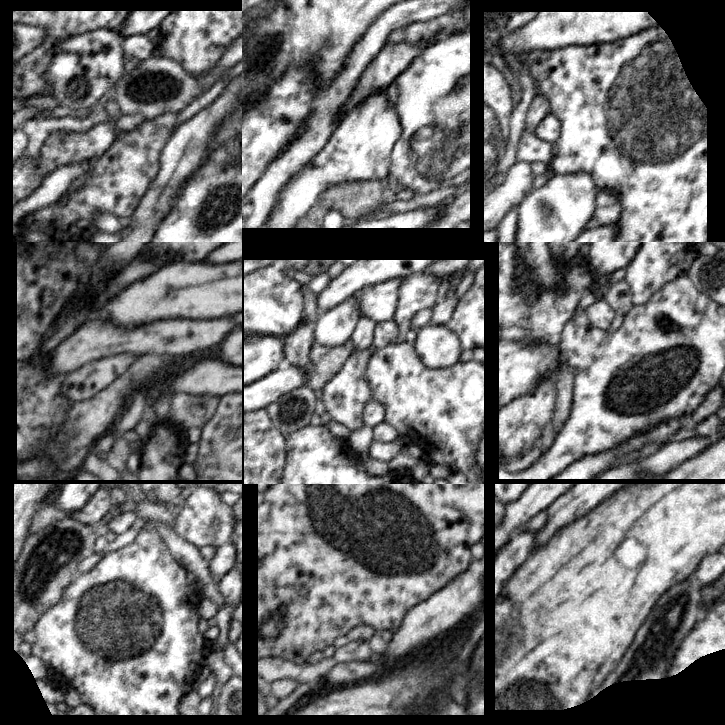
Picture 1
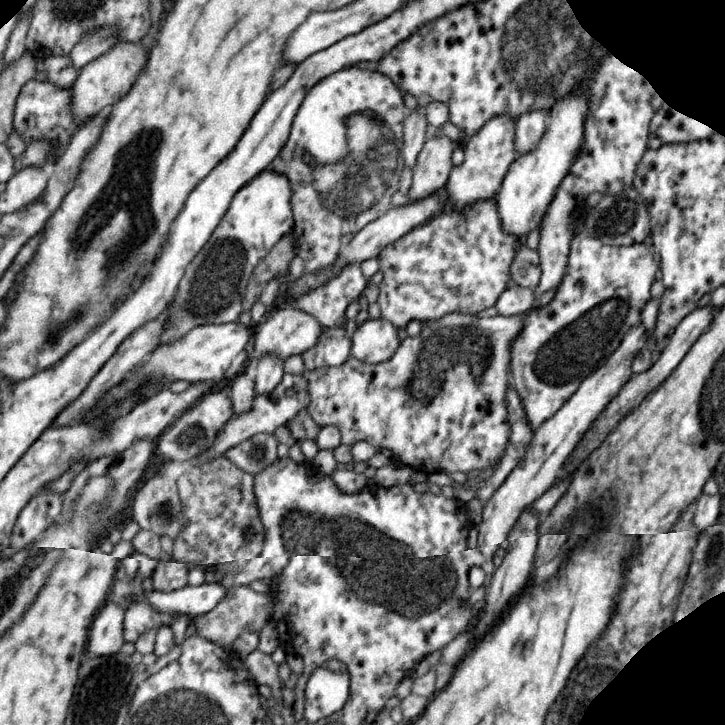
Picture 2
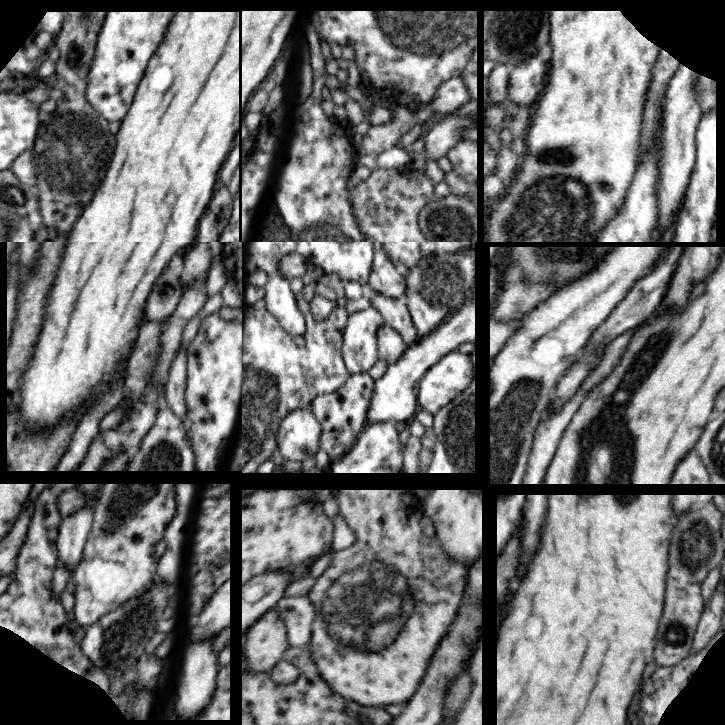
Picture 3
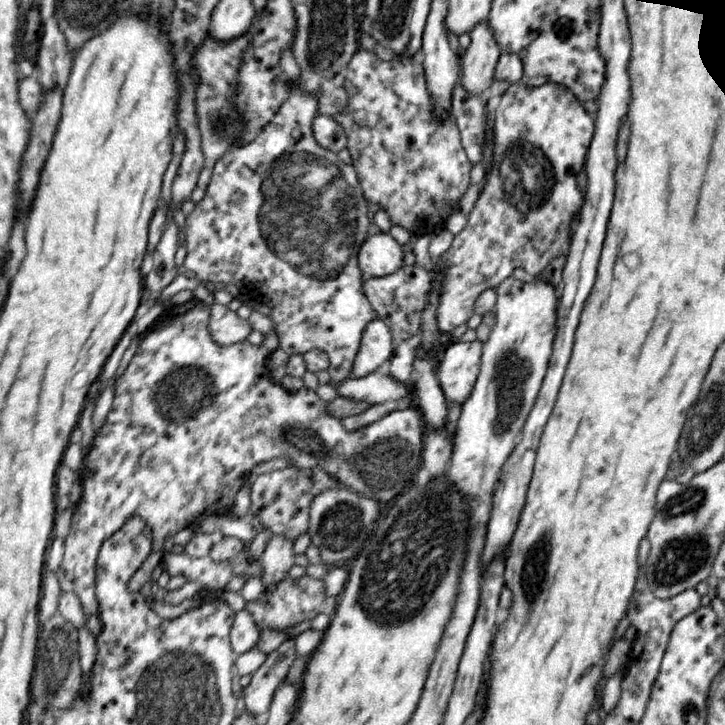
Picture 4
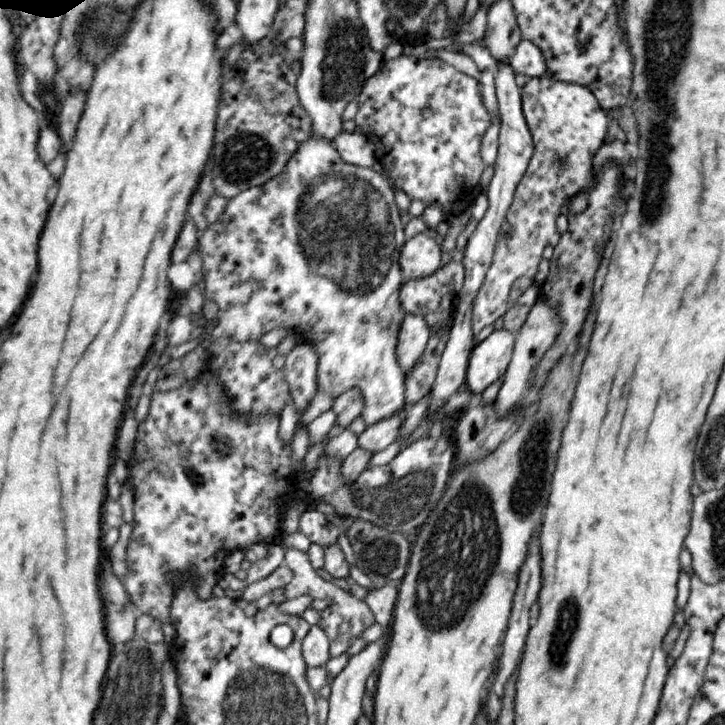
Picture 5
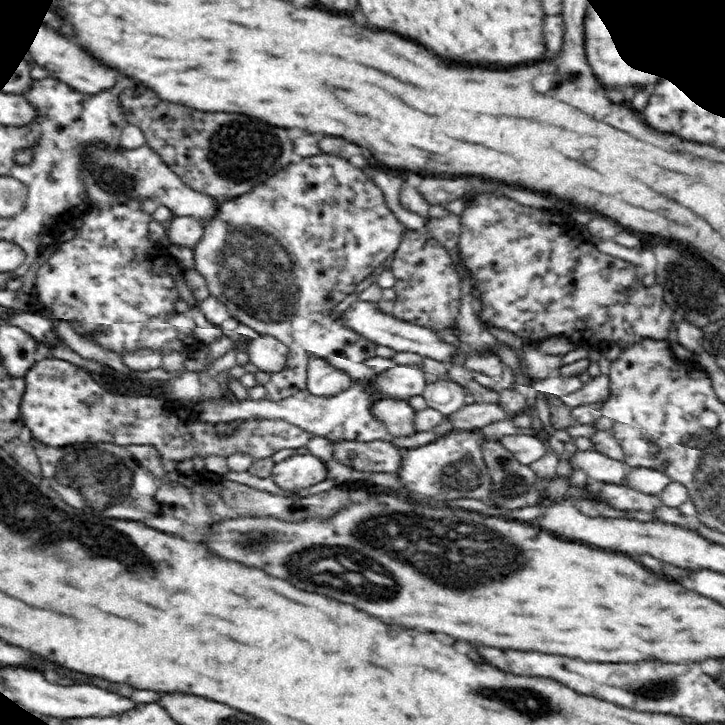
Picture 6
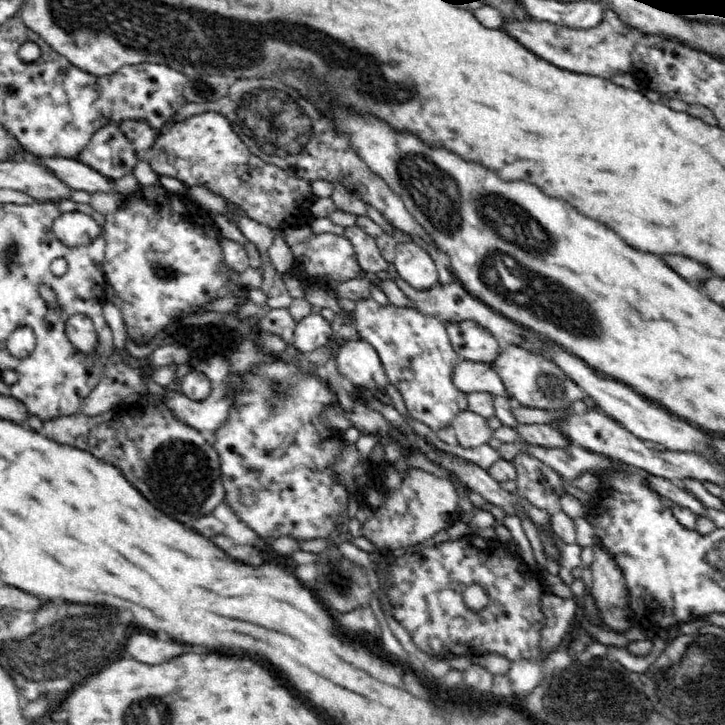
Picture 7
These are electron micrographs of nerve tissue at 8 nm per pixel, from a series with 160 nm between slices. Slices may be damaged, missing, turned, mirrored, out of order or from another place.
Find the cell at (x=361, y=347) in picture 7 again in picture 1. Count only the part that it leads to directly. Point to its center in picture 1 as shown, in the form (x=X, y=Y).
(x=214, y=378)

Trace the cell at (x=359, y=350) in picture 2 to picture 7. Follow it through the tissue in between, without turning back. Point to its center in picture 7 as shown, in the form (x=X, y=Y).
(x=310, y=334)

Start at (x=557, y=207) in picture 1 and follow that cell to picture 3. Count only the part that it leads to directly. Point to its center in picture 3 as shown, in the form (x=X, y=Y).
(x=193, y=666)

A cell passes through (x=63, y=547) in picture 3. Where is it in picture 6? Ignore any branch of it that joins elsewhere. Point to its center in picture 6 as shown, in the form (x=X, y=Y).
(x=65, y=60)

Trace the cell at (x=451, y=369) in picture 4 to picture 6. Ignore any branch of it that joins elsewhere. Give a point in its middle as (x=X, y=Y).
(x=299, y=471)

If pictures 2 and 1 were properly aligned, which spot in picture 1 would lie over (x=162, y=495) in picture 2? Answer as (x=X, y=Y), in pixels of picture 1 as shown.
(x=201, y=397)

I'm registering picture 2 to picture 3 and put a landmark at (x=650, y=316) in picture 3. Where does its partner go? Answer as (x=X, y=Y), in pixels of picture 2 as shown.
(x=48, y=397)

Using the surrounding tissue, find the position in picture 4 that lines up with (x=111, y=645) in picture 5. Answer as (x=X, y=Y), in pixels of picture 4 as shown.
(x=46, y=627)

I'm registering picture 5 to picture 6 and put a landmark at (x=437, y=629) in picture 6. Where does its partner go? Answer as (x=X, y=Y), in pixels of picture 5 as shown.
(x=536, y=568)

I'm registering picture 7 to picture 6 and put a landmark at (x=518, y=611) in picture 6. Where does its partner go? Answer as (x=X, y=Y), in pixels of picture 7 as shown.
(x=672, y=328)

